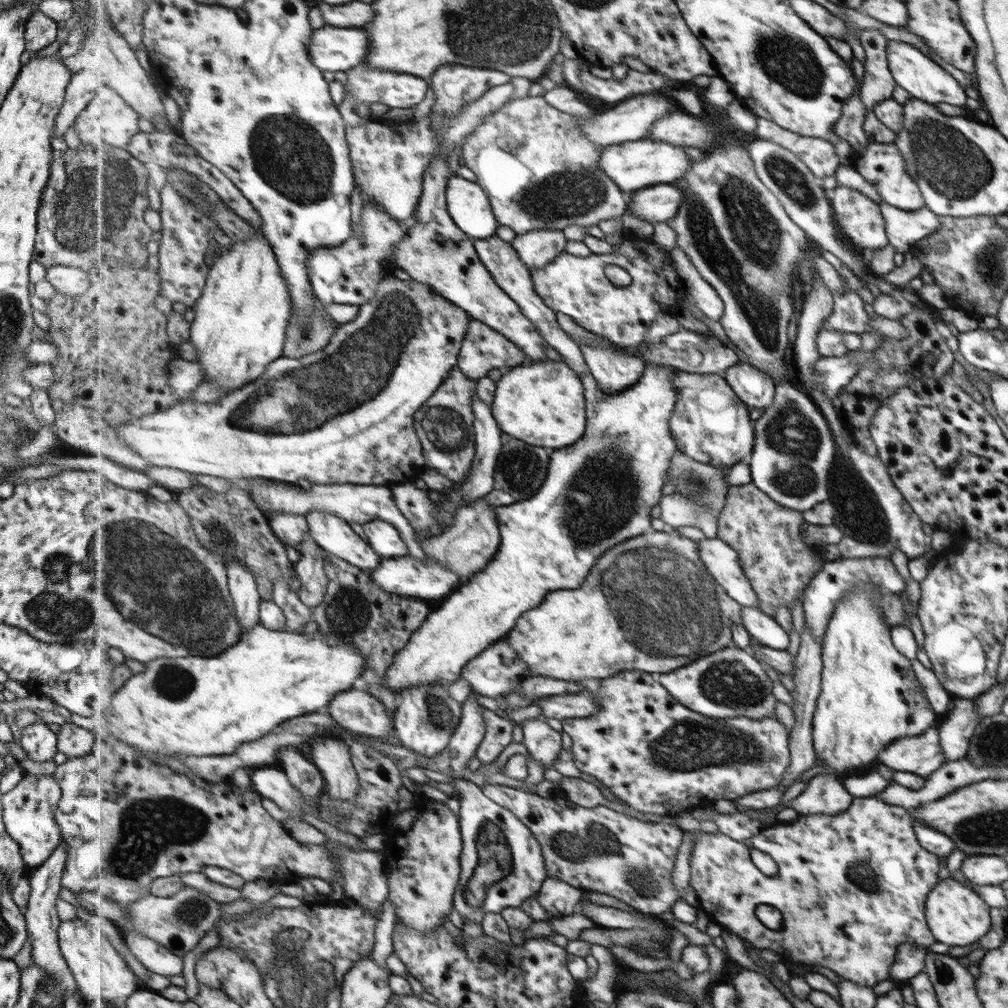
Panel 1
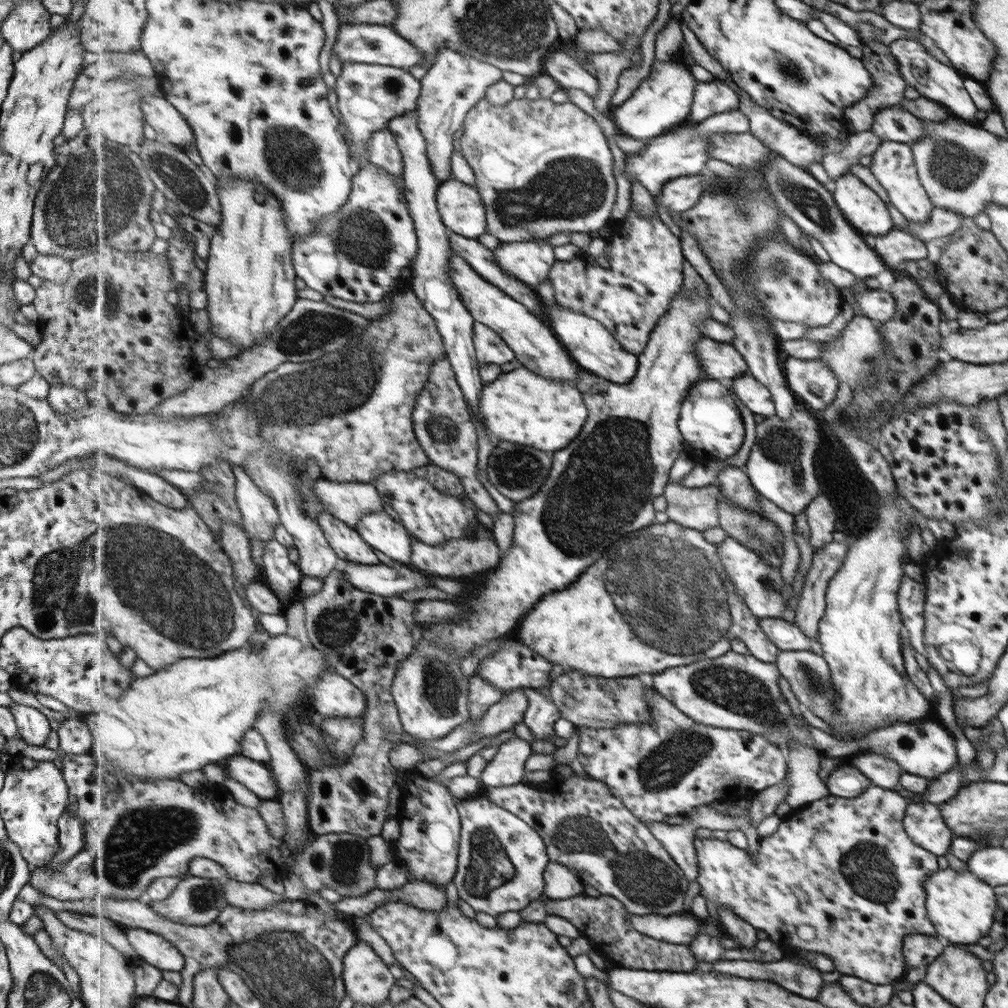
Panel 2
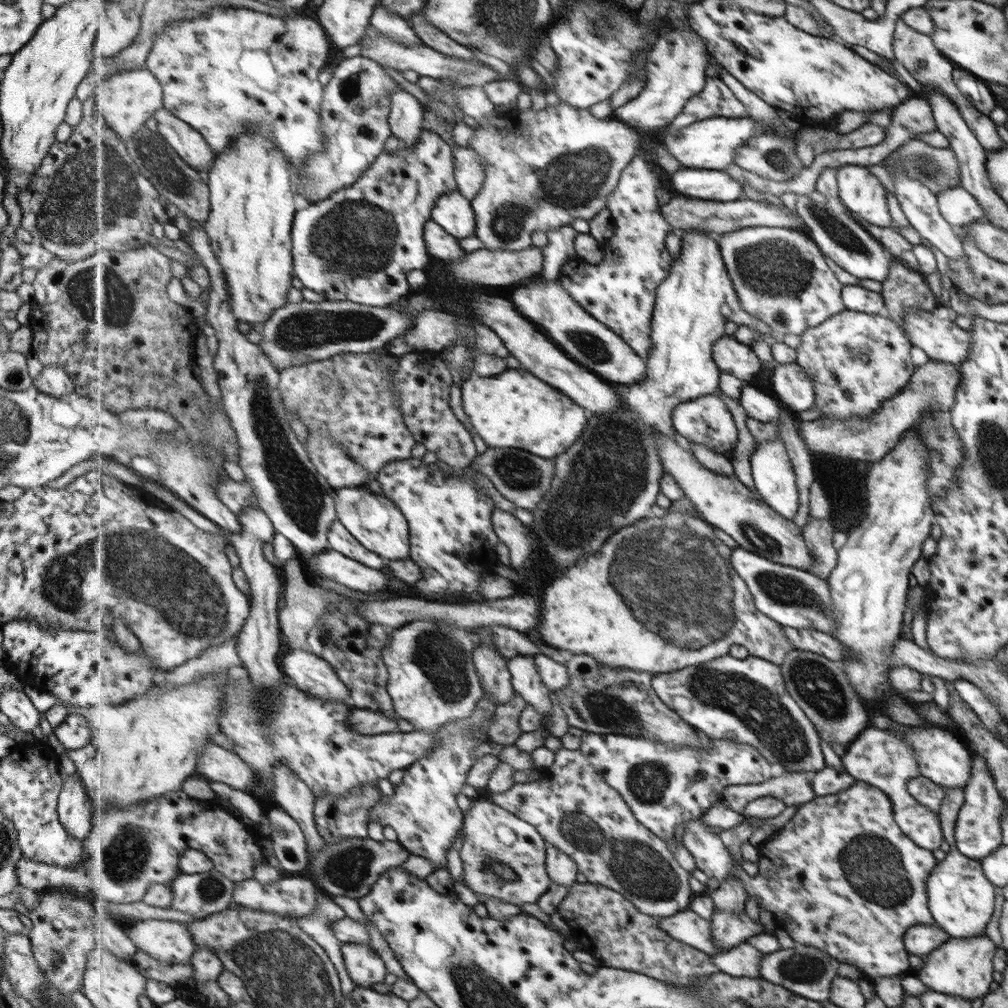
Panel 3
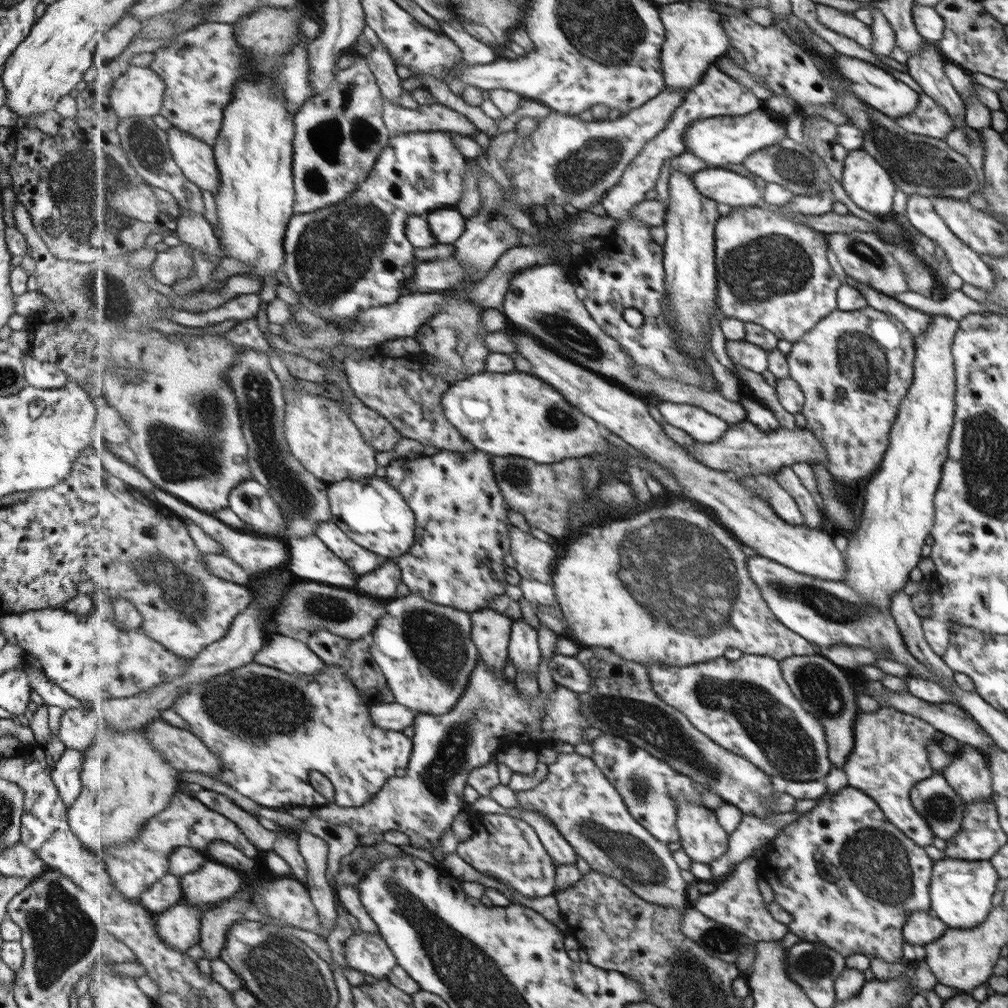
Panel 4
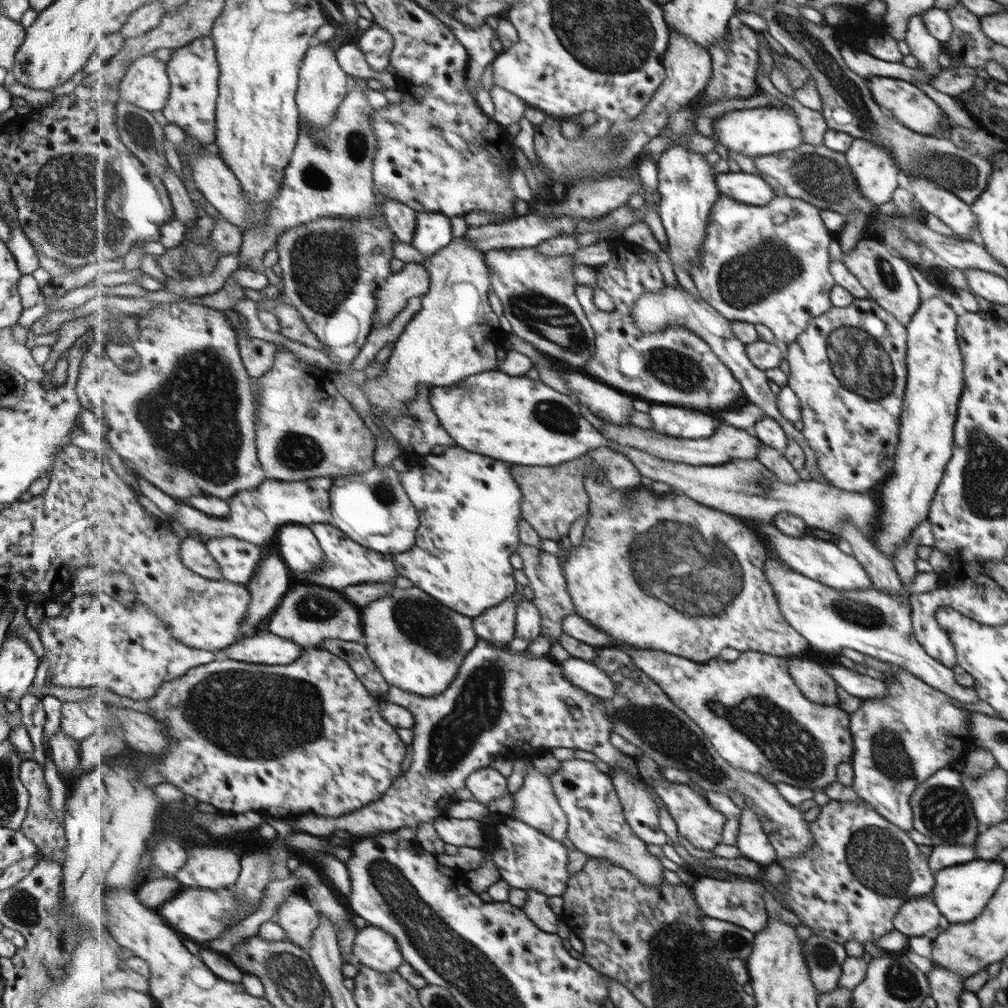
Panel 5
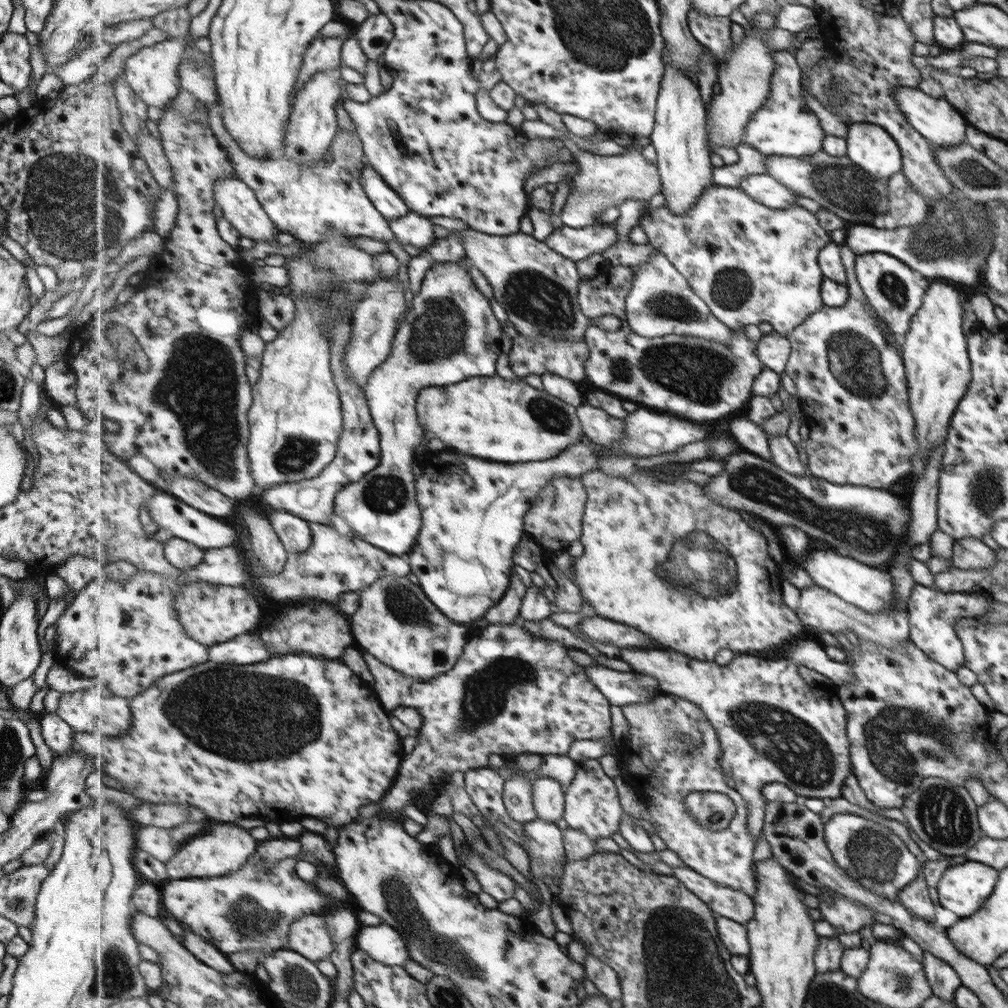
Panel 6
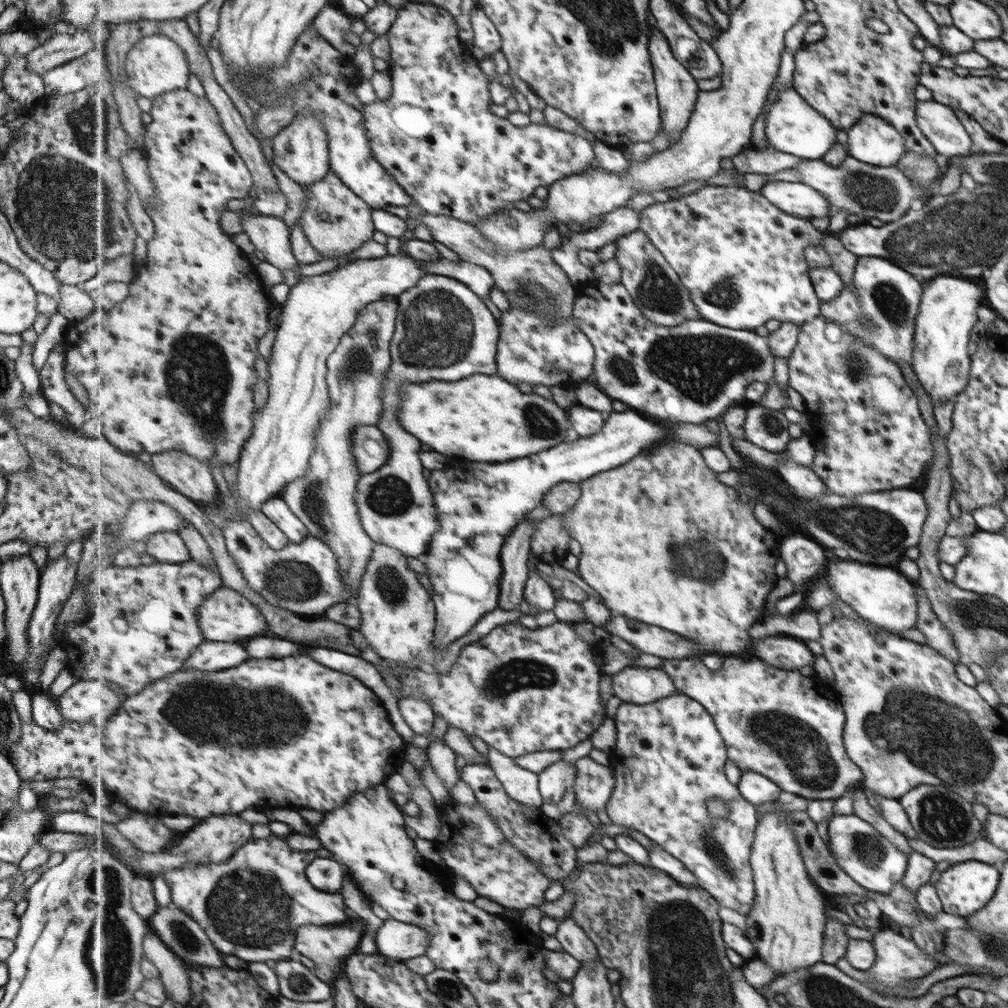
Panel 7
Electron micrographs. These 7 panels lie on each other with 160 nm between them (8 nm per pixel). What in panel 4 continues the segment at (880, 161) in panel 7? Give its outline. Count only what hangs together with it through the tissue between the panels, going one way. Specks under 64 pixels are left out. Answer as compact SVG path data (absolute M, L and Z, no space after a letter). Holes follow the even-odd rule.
M861 148L848 151L839 183L857 208L878 218L891 212L891 196L895 192L891 179L878 160Z

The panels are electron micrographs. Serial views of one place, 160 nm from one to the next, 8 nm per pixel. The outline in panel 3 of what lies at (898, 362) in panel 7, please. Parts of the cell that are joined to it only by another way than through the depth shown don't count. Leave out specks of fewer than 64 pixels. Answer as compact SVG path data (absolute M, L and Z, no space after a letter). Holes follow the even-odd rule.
M814 188L803 196L796 196L793 211L805 223L808 234L814 238L819 250L845 272L859 279L868 278L877 282L886 280L887 268L890 268L889 262L893 256L889 256L889 252L855 222L838 197L828 199Z

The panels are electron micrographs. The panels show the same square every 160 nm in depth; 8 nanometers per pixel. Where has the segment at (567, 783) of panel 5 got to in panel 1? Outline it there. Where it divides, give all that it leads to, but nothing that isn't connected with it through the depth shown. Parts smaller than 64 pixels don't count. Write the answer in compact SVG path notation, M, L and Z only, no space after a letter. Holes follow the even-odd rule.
M488 784L482 788L487 796L518 815L519 820L534 831L535 837L543 847L548 877L563 880L573 887L608 894L645 916L660 916L664 912L671 912L671 908L682 900L673 883L677 854L685 838L684 830L677 825L641 822L629 814L615 812L605 805L593 808L579 806L563 795L545 798L501 784Z

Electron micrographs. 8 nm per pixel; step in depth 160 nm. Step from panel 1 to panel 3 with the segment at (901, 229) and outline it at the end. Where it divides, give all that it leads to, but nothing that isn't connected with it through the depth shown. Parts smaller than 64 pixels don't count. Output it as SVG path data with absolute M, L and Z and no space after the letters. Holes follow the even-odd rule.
M961 186L941 190L937 203L939 214L955 229L984 216L981 205Z

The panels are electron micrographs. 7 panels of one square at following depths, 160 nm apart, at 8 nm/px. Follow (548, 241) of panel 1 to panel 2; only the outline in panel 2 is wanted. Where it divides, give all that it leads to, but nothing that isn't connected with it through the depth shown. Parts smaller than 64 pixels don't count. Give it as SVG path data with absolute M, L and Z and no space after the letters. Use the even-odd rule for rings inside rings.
M545 239L502 243L494 253L501 268L532 286L545 281L558 261L554 246Z

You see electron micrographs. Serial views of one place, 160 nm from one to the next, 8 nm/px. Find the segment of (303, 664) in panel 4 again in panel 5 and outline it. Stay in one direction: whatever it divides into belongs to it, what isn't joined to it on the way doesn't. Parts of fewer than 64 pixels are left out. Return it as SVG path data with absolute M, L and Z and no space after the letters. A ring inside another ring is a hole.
M269 630L245 636L245 640L238 640L235 645L223 650L223 654L231 660L263 665L291 664L299 660L303 653L303 646Z

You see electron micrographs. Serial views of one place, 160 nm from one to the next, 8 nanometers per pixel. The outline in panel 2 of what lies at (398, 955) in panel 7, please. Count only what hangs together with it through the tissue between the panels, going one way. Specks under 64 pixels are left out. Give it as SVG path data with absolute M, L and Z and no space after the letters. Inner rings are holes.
M363 940L346 954L344 982L353 1002L367 1006L381 1006L390 1000L395 986L389 965Z

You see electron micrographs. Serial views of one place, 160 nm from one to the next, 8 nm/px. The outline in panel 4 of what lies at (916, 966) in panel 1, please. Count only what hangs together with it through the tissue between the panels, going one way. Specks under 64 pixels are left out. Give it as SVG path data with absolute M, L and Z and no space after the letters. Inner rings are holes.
M915 911L907 915L907 921L902 926L902 938L910 945L919 944L926 945L937 940L946 930L948 926L939 921L931 912Z

